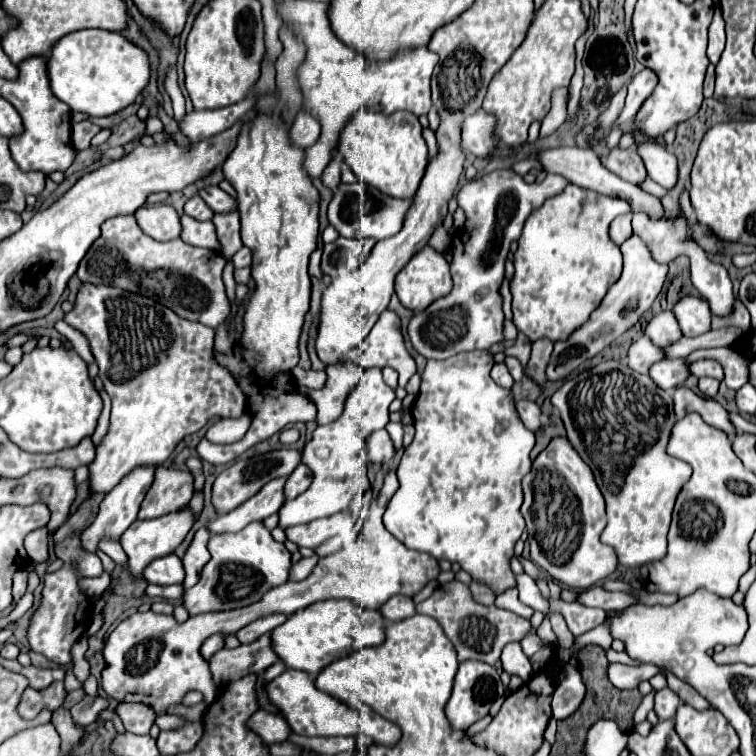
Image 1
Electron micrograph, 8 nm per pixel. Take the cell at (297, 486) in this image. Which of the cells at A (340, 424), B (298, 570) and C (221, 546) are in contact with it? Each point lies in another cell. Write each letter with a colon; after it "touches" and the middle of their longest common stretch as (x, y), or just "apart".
A: touches (308, 485)
B: apart
C: apart

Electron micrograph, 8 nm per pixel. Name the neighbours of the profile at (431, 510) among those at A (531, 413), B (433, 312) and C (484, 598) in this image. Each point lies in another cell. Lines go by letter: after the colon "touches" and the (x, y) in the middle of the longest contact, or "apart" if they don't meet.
A: touches (520, 418)
B: touches (456, 354)
C: touches (485, 585)

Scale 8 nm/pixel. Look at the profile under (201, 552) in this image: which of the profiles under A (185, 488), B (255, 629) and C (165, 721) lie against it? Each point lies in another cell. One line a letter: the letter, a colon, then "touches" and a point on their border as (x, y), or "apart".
A: apart
B: apart
C: apart

